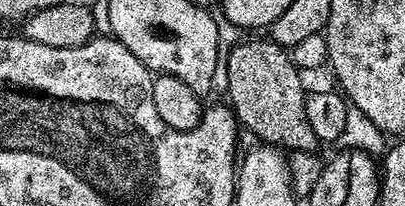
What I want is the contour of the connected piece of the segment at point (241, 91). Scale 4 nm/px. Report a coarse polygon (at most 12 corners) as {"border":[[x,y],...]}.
{"border":[[267,37],[237,44],[229,106],[244,132],[320,150],[304,76]]}

